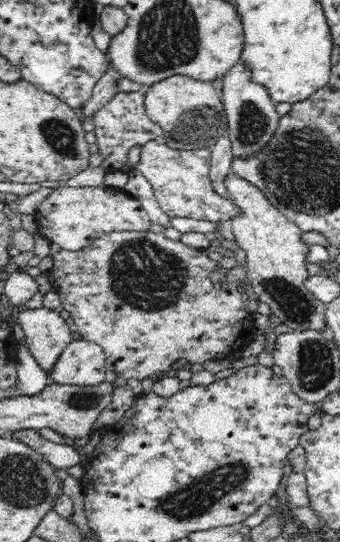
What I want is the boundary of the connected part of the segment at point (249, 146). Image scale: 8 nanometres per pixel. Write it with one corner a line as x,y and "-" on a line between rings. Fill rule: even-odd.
241,58
223,77
220,98
228,121
227,136
232,145
234,159
249,159
263,151
263,147
273,139
279,127
281,115
269,95
265,85
253,81
253,70

